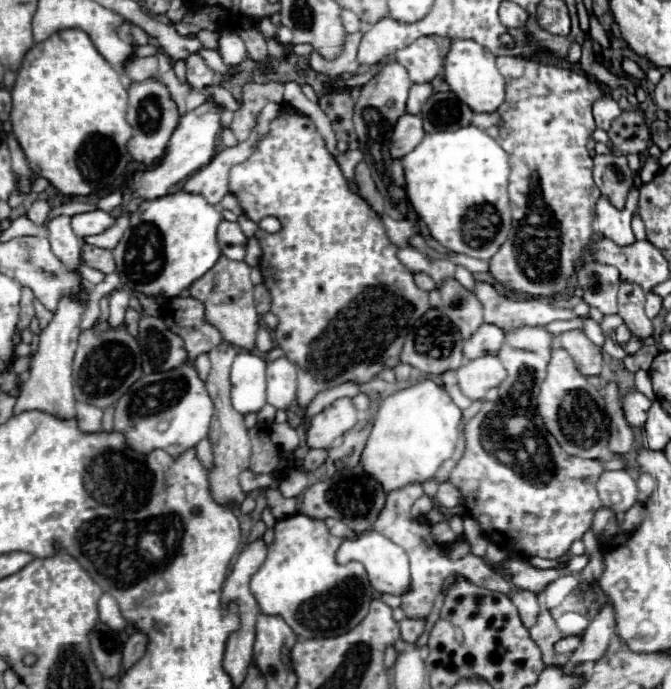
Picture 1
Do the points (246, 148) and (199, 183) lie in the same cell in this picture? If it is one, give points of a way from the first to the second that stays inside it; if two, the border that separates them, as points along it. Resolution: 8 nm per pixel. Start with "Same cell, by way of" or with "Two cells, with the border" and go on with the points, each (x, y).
Same cell, by way of (216, 162)

